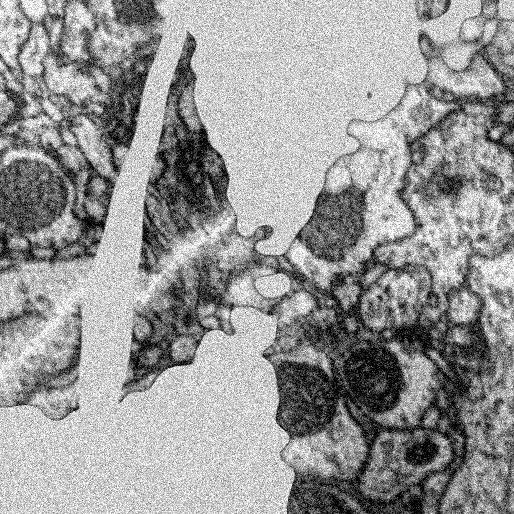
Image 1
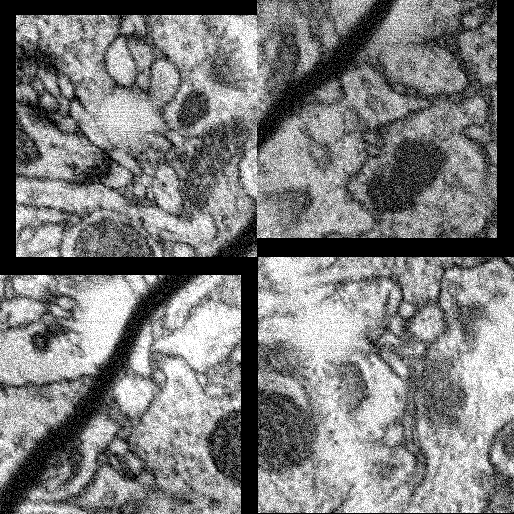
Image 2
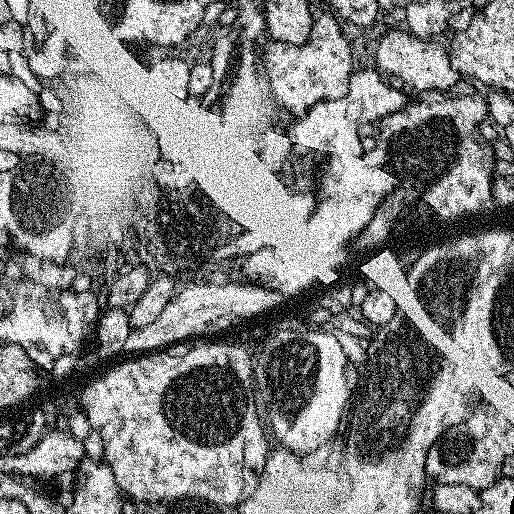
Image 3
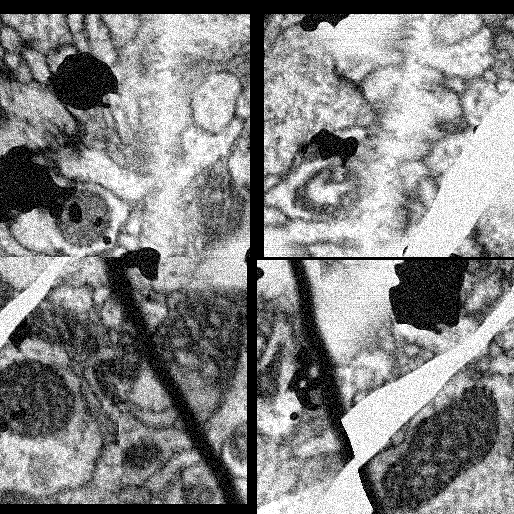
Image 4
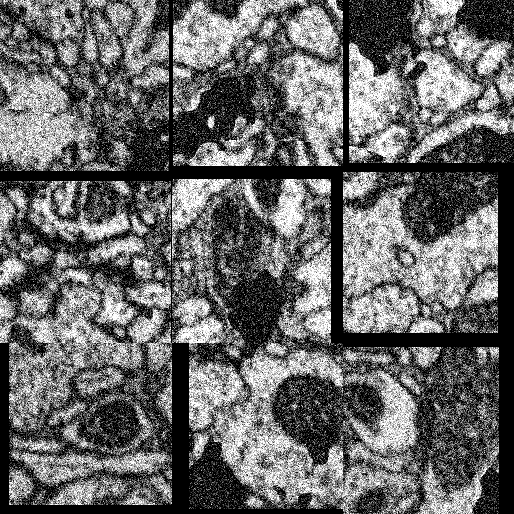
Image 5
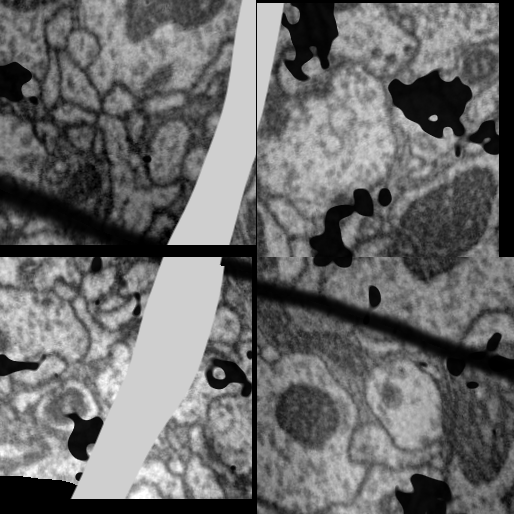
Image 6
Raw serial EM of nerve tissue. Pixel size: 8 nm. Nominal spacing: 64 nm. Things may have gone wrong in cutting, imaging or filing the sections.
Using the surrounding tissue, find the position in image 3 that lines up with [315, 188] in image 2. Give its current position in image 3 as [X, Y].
[344, 223]

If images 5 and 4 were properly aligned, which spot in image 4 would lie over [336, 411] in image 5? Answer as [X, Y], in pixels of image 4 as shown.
[56, 400]

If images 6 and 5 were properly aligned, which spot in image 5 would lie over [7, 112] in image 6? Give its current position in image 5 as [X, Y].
[43, 74]

